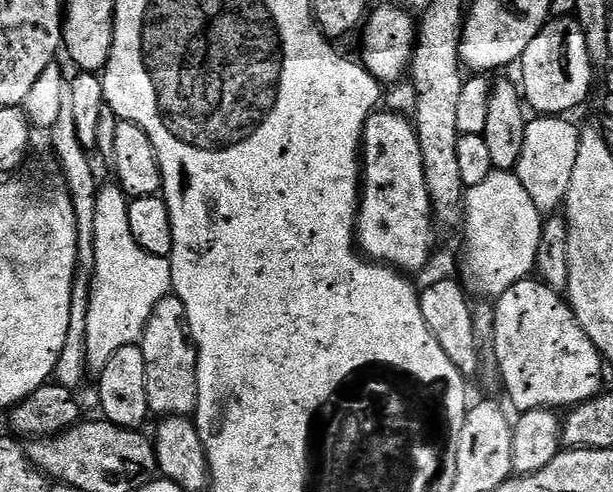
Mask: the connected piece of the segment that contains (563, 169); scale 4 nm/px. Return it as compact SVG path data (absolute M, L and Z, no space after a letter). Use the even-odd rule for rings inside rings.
M534 116L527 121L524 128L524 148L520 152L520 160L516 173L520 184L524 184L524 192L532 196L532 204L550 216L554 210L563 205L568 192L568 180L572 180L572 164L576 145L576 126L566 116Z

